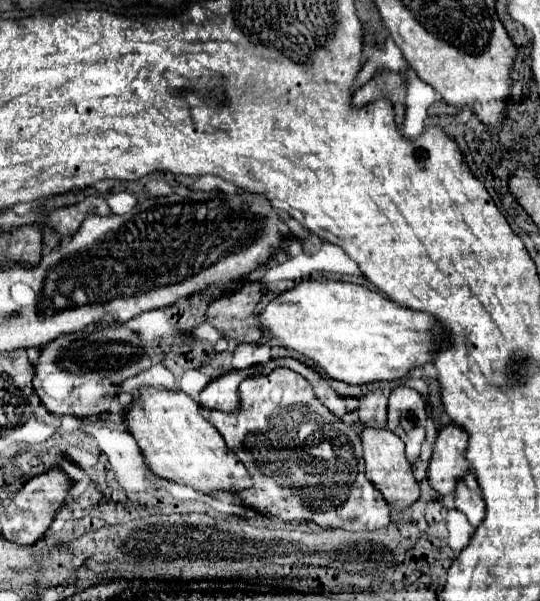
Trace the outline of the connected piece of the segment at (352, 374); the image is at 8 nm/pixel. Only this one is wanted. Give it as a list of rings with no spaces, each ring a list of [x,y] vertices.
[[[335,279],[299,281],[293,289],[283,291],[271,303],[267,303],[267,307],[259,315],[255,315],[255,321],[263,331],[267,331],[269,339],[275,339],[285,349],[305,355],[327,377],[349,385],[399,379],[405,373],[409,373],[415,365],[431,363],[431,351],[443,341],[443,329],[429,313],[401,307],[361,285]]]

